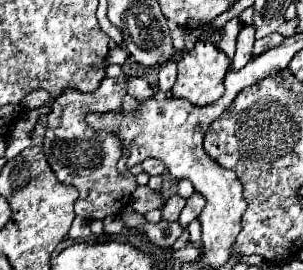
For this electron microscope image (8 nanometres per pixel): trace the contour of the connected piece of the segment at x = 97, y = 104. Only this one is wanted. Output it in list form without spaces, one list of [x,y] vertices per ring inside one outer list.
[[[122,73],[116,79],[104,77],[100,87],[92,93],[82,91],[64,91],[60,97],[54,99],[54,107],[48,113],[48,129],[44,139],[44,153],[46,159],[56,173],[58,181],[70,183],[78,189],[80,197],[74,203],[74,211],[78,217],[88,221],[104,219],[108,215],[118,215],[124,205],[130,201],[132,191],[136,189],[134,177],[126,179],[116,171],[116,163],[122,155],[122,147],[112,133],[96,133],[92,131],[86,121],[86,111],[120,111],[122,97],[126,95],[126,75]]]

